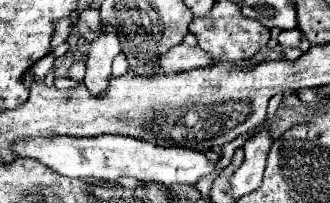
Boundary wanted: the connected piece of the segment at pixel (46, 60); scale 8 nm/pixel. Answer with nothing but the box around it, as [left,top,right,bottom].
[32,54,54,82]

